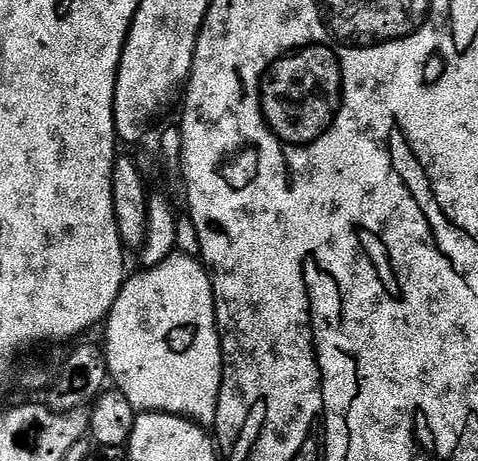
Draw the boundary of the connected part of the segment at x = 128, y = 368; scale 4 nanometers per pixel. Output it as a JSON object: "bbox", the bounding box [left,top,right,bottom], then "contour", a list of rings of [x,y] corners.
{"bbox":[105,251,223,427],"contour":[[[172,251],[156,260],[152,269],[135,273],[132,277],[130,274],[124,280],[105,318],[105,369],[107,367],[115,380],[114,388],[123,393],[137,411],[174,413],[176,417],[185,417],[207,427],[215,420],[219,387],[223,382],[220,370],[210,369],[207,365],[220,360],[221,346],[219,328],[215,326],[215,296],[211,290],[211,277],[204,269],[202,260],[192,257]]]}

